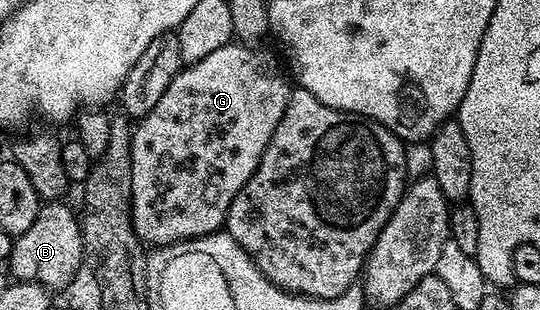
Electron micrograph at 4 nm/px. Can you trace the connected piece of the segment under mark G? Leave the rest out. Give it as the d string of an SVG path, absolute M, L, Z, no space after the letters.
M230 43L219 47L219 51L211 51L211 55L207 55L203 59L186 64L181 72L175 75L175 79L171 79L171 87L167 87L167 91L163 91L163 99L159 99L159 103L155 103L155 107L151 107L151 111L146 117L142 117L136 122L129 143L133 229L137 233L137 238L146 246L173 245L177 241L193 241L196 237L218 232L225 224L225 216L235 195L239 195L239 191L259 167L263 151L267 147L267 143L271 143L271 135L275 135L275 127L279 127L279 119L283 119L283 111L289 102L291 85L285 82L286 70L279 57L279 62L277 62L275 54L257 48L261 47L253 43Z

